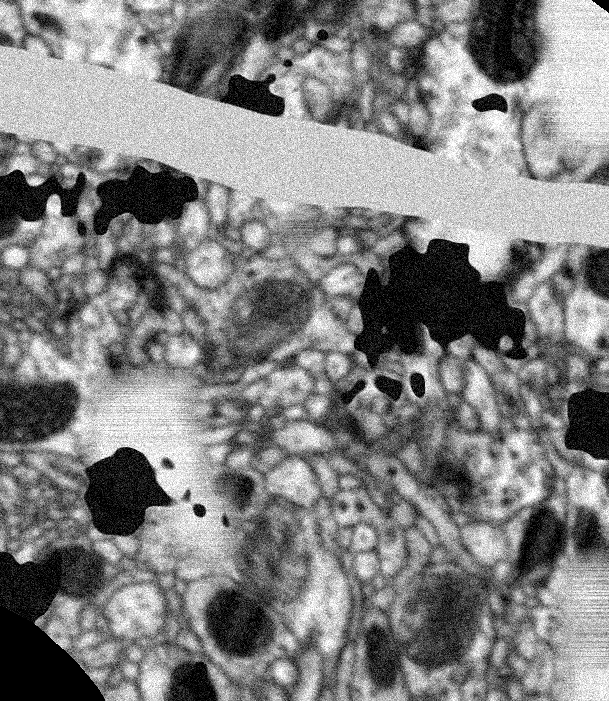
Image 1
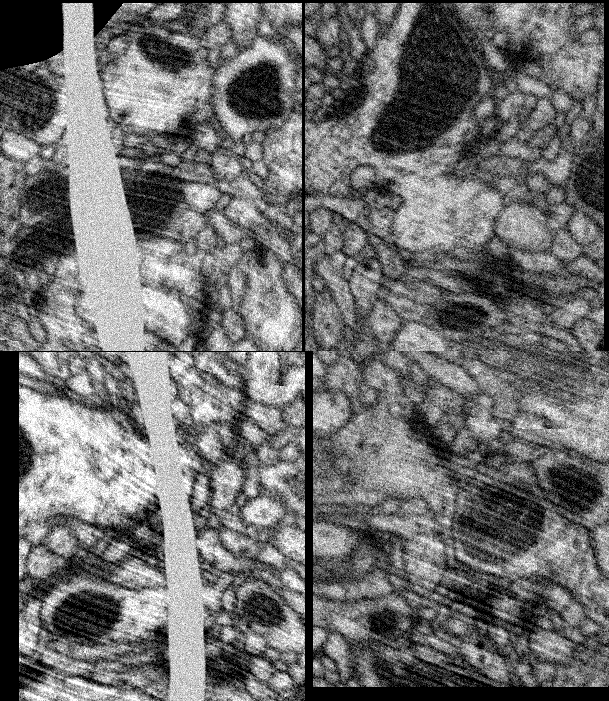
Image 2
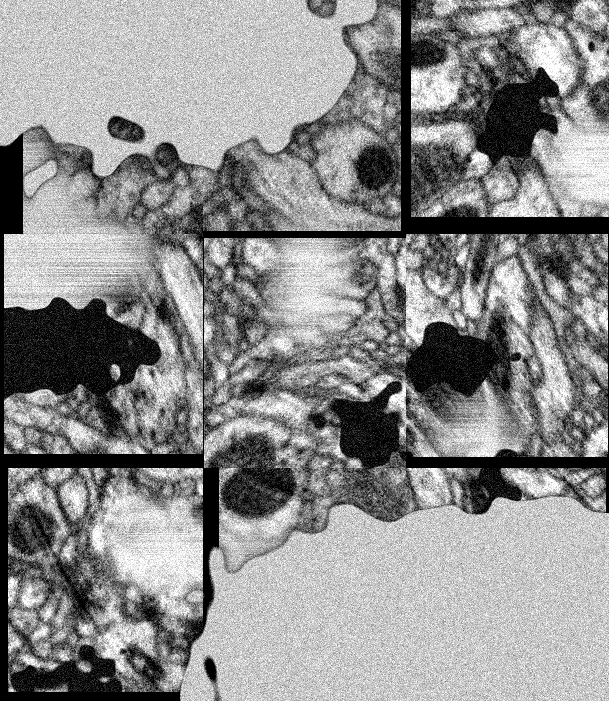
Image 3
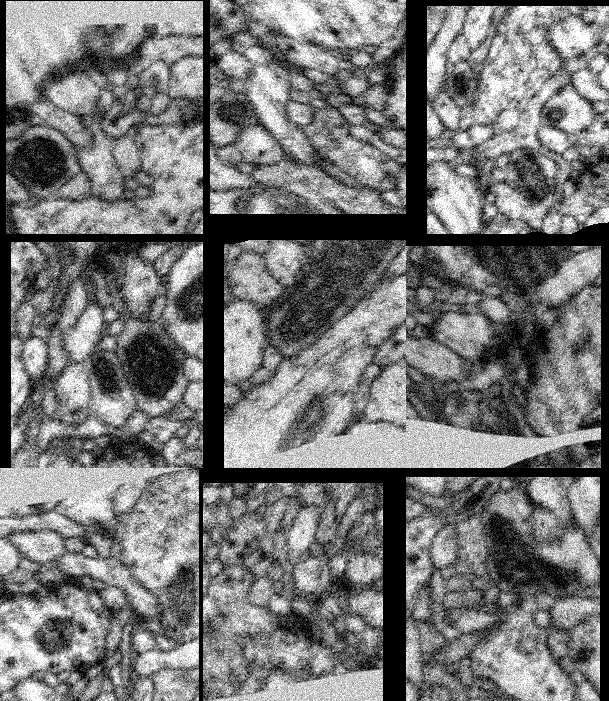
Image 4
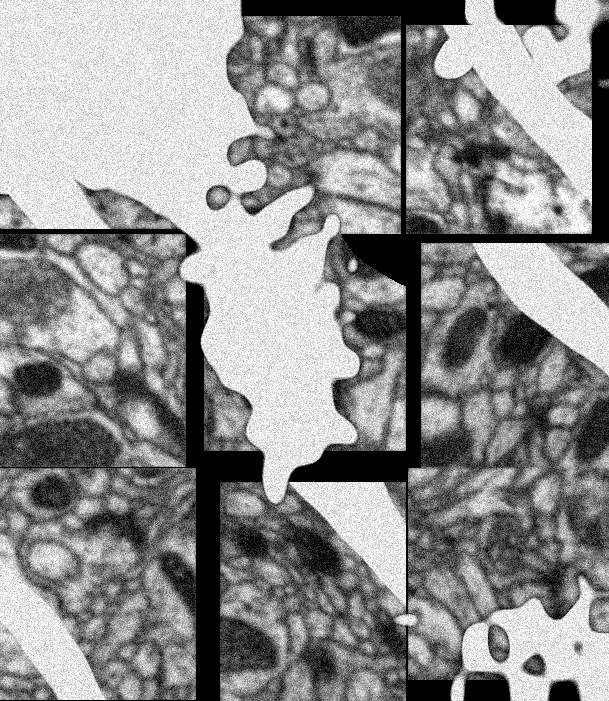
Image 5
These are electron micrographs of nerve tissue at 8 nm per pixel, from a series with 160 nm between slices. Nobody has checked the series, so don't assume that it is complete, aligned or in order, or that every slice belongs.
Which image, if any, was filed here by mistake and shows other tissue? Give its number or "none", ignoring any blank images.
none

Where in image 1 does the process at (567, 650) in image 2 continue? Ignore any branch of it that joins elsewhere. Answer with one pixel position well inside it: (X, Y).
(539, 676)

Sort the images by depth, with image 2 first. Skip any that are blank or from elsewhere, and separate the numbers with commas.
2, 1, 3, 5, 4

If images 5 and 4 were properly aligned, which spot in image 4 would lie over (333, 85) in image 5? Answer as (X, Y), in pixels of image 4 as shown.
(259, 618)

